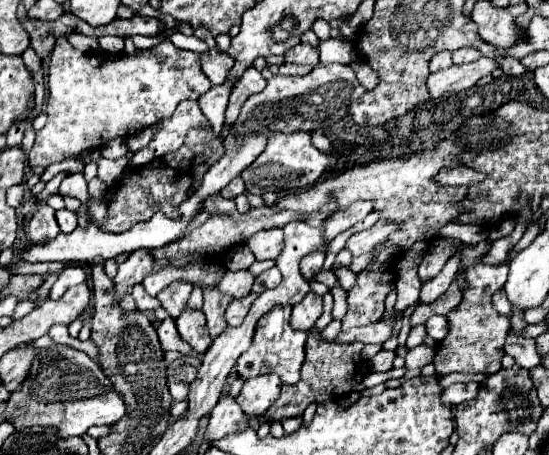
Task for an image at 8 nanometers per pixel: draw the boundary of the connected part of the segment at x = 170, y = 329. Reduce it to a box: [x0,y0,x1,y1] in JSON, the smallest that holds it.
[158,317,202,359]

